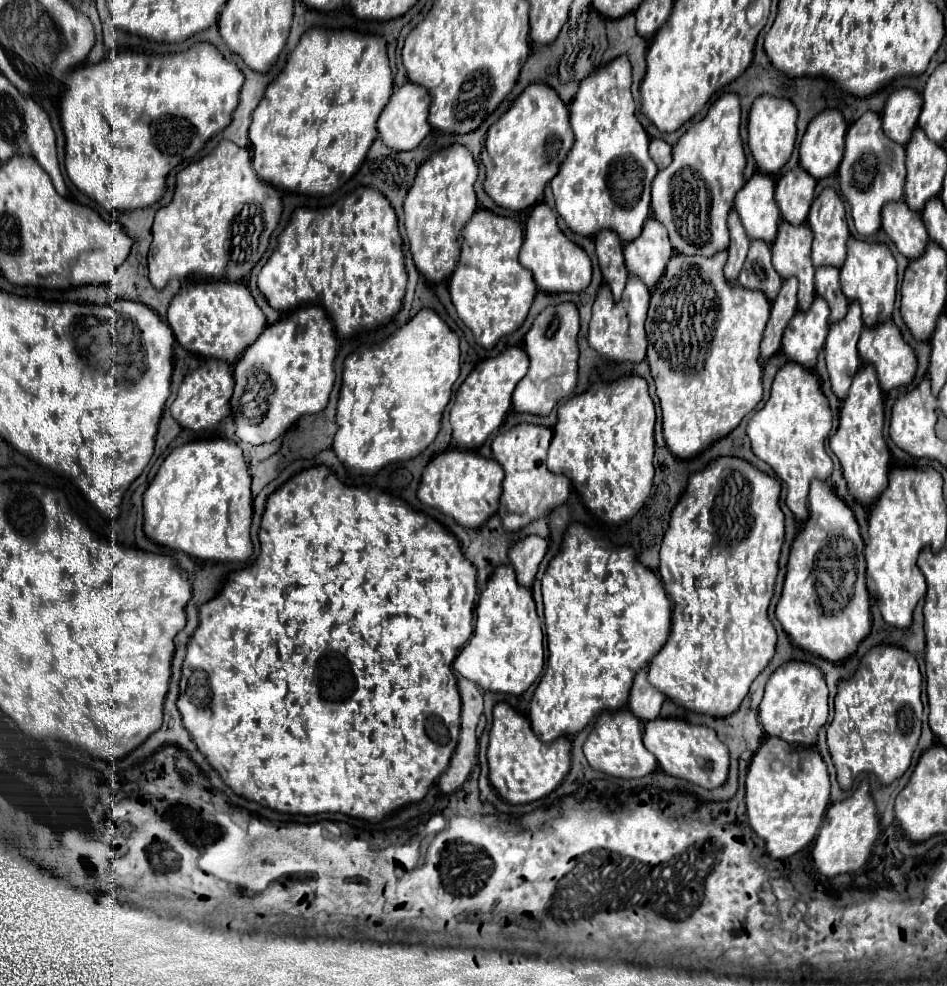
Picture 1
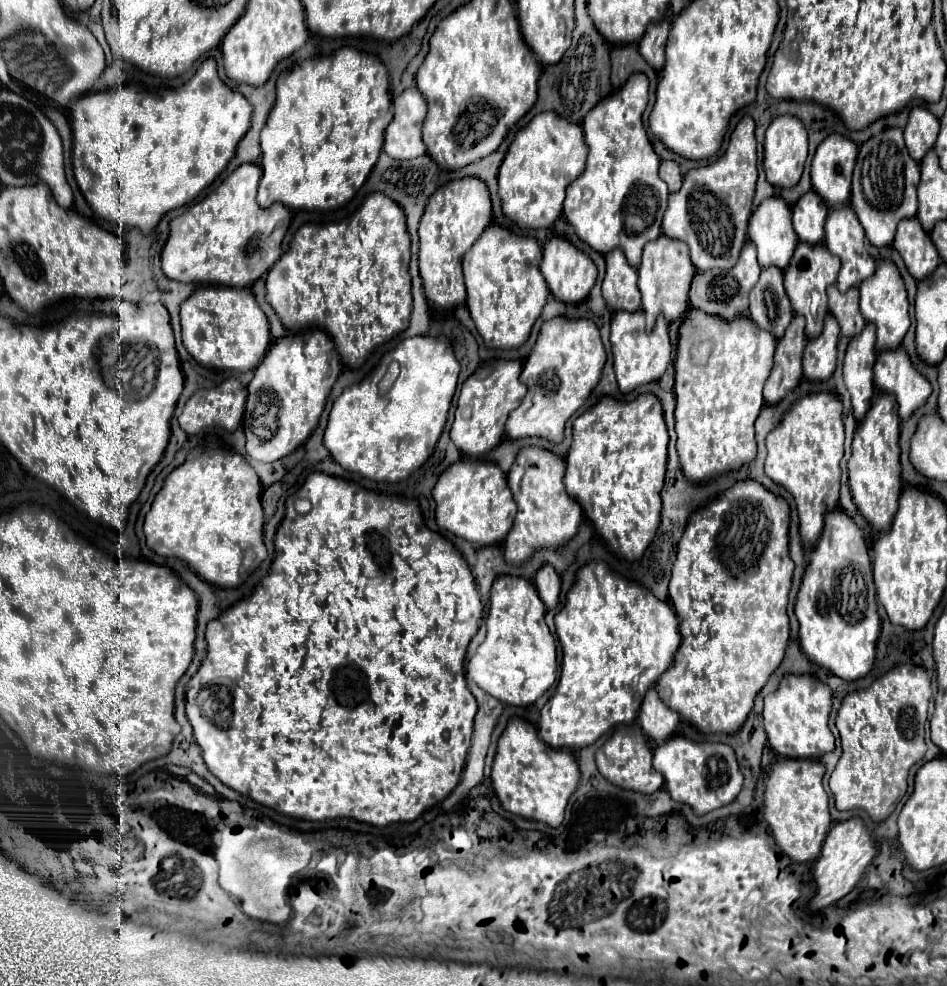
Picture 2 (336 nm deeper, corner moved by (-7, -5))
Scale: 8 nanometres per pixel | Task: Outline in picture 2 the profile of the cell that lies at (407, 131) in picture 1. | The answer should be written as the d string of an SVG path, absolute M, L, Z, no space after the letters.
M408 88L392 100L394 118L384 134L384 152L396 160L410 160L426 154L422 142L422 124L428 104L418 88Z

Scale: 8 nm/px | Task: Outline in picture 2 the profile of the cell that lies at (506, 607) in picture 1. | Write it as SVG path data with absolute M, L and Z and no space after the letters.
M502 574L490 592L490 612L486 618L486 640L468 662L468 680L504 704L534 704L556 680L556 644L544 622L546 606L530 580Z

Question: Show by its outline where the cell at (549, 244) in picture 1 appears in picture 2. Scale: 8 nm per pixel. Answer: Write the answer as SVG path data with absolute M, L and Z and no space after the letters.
M552 236L546 246L544 246L544 260L540 264L540 272L552 292L552 296L560 302L566 302L566 304L576 304L576 302L582 302L592 286L596 284L596 278L598 278L598 270L596 270L596 264L584 254L580 252L576 246L572 246L566 238L562 236Z

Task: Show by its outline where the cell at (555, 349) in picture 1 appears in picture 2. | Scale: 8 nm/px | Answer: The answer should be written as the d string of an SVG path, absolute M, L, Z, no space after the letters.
M558 316L544 322L520 374L520 382L528 386L528 392L520 406L510 412L506 434L510 438L544 436L552 442L560 442L566 420L586 402L592 388L598 384L604 362L606 352L600 340L600 332L592 320L572 320Z

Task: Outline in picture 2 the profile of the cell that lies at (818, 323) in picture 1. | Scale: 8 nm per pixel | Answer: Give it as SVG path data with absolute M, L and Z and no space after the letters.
M832 314L824 320L824 330L818 338L812 338L806 342L804 358L802 358L802 370L804 378L808 380L828 380L836 368L836 356L838 356L838 336L840 328Z

